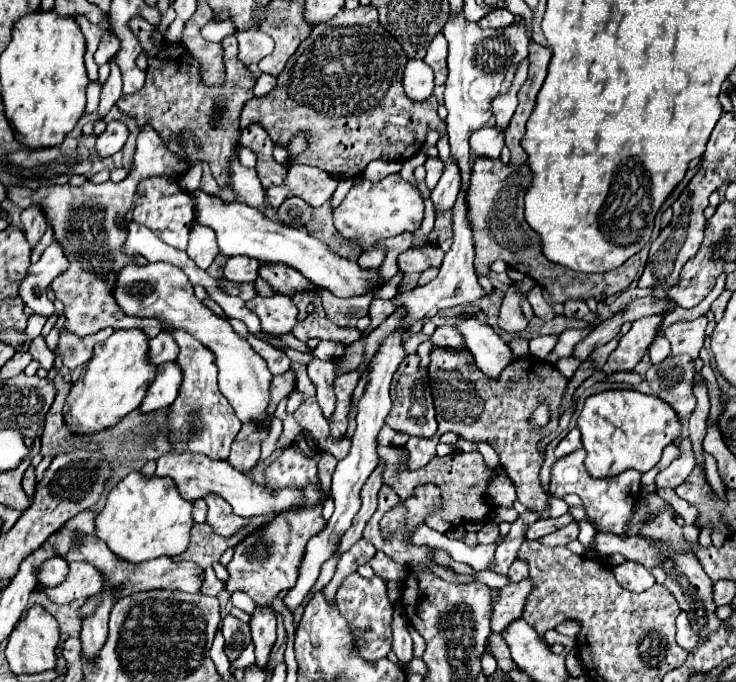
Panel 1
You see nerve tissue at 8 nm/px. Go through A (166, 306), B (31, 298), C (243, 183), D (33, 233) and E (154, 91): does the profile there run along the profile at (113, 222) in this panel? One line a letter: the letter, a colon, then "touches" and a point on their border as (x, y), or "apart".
A: touches (119, 305)
B: touches (66, 258)
C: apart
D: touches (41, 211)
E: touches (155, 131)

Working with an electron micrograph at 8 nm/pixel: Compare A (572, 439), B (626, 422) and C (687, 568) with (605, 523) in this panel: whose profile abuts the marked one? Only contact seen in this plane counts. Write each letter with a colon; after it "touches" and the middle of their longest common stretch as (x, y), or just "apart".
A: touches (571, 453)
B: touches (606, 477)
C: touches (609, 532)

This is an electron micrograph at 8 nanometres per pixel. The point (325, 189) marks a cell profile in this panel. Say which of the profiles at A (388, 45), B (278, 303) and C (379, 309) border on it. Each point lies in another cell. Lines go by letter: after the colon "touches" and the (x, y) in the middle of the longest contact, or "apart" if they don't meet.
A: touches (316, 167)
B: apart
C: apart

